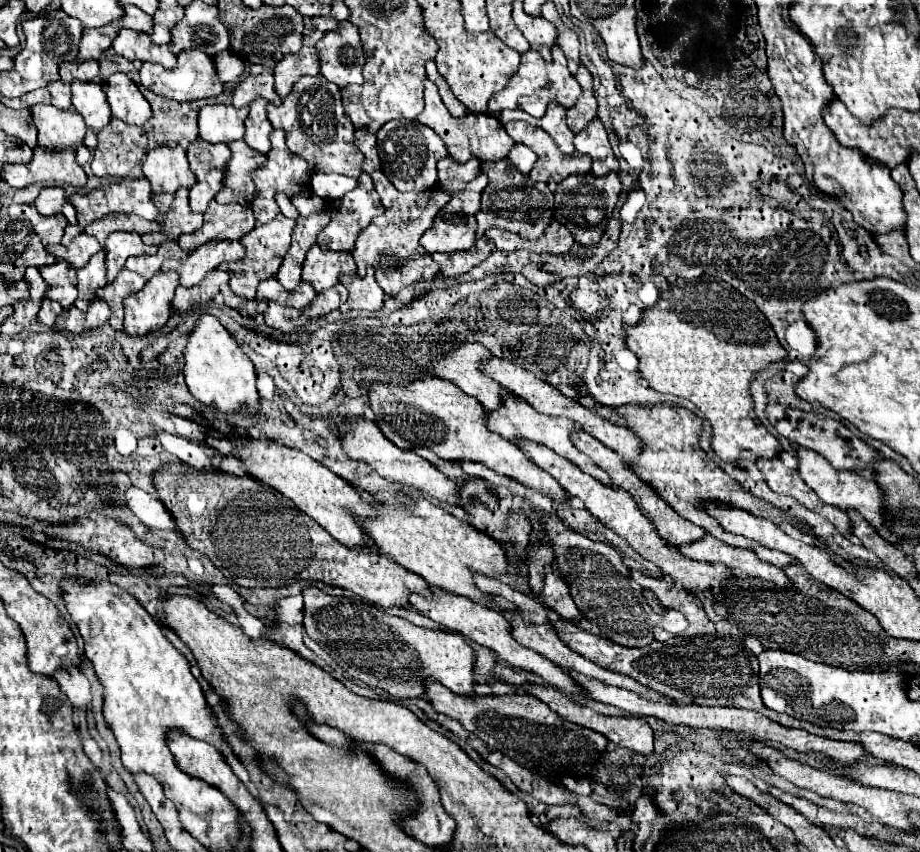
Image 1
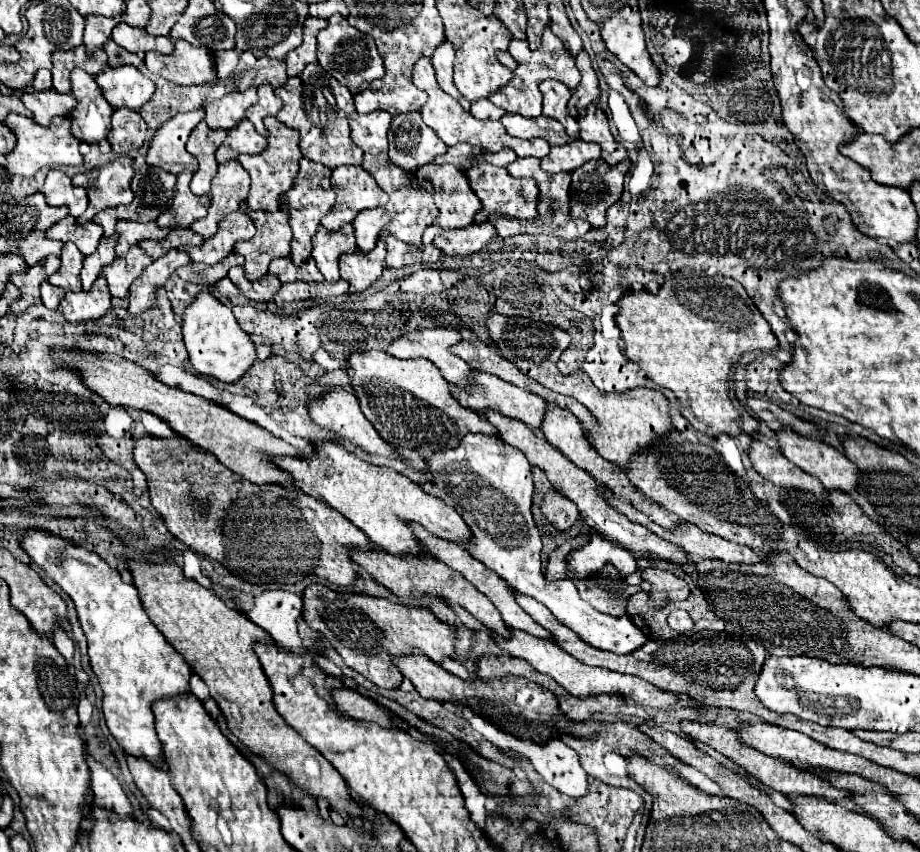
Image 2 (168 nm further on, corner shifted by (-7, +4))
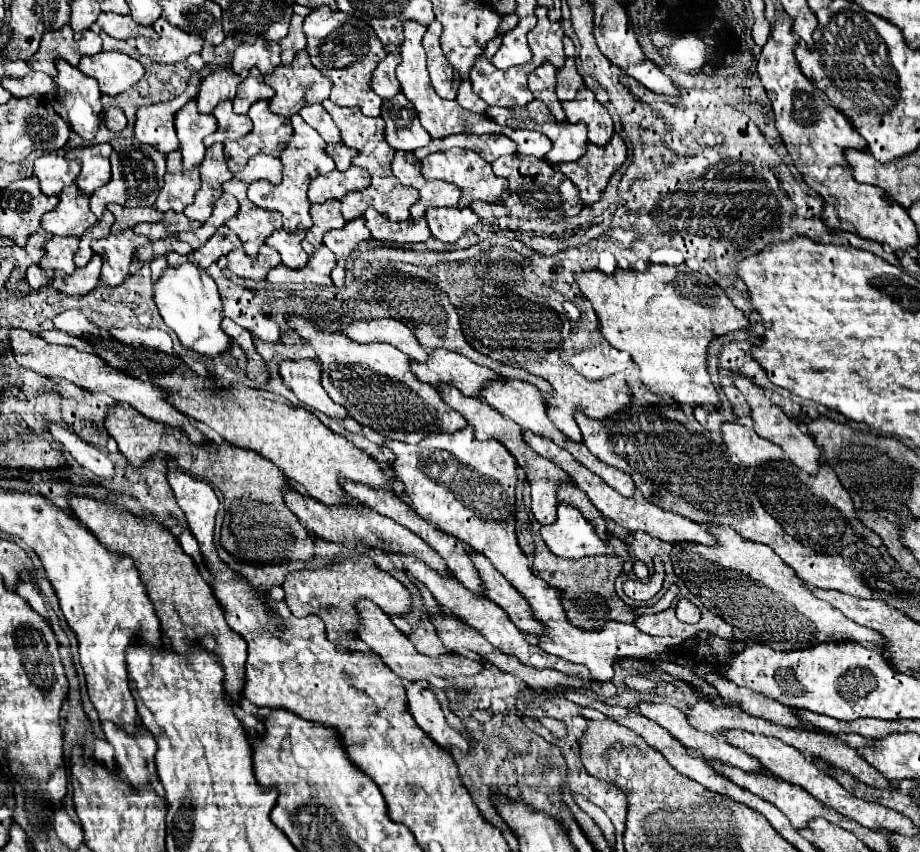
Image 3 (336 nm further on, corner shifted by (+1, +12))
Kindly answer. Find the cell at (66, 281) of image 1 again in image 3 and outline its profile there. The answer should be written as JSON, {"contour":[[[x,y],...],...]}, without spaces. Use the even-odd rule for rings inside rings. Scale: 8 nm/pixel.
{"contour":[[[54,237],[52,241],[48,241],[46,245],[46,257],[42,259],[42,263],[40,263],[40,267],[44,267],[44,269],[52,269],[52,271],[56,271],[56,269],[60,269],[60,271],[64,271],[64,273],[68,273],[68,275],[72,275],[74,273],[74,253],[76,253],[76,249],[78,249],[78,239],[76,237]]]}

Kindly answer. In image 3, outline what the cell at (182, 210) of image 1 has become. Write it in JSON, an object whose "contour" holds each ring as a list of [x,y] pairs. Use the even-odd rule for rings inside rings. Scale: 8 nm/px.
{"contour":[[[174,151],[166,155],[168,171],[164,175],[164,187],[154,203],[154,207],[162,213],[174,211],[180,213],[186,205],[194,201],[196,191],[200,189],[200,175],[198,171],[184,171],[182,169],[182,155]]]}

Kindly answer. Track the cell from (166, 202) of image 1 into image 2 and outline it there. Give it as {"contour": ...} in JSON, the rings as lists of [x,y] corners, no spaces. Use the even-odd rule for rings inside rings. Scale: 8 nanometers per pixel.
{"contour":[[[138,157],[134,159],[136,177],[132,177],[132,191],[136,199],[130,205],[110,207],[108,211],[100,211],[94,221],[104,229],[104,235],[112,235],[118,219],[132,221],[154,221],[166,207],[166,197],[174,197],[174,183],[177,177],[168,171],[156,171],[156,167],[148,167],[148,163]]]}

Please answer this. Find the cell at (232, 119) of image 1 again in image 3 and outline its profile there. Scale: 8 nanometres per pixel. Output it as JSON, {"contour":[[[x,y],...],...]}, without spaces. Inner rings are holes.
{"contour":[[[222,69],[222,71],[214,71],[208,77],[204,77],[198,97],[196,97],[198,111],[212,113],[218,107],[218,103],[234,99],[236,89],[246,79],[246,75],[248,75],[248,71],[242,71],[240,75],[236,75],[228,69]]]}

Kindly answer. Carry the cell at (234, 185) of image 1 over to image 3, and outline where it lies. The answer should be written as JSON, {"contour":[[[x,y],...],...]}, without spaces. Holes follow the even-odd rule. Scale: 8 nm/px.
{"contour":[[[232,101],[220,103],[220,107],[216,107],[214,111],[214,117],[218,121],[218,129],[204,141],[206,147],[224,139],[242,139],[252,129],[252,121],[248,119],[248,115],[236,115],[232,111]]]}

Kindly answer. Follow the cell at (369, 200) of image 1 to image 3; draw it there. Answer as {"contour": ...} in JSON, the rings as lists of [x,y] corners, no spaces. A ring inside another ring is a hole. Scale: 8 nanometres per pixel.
{"contour":[[[350,167],[346,171],[330,171],[324,175],[318,175],[312,179],[310,189],[308,189],[308,199],[312,205],[322,205],[326,201],[342,201],[346,193],[350,191],[364,191],[370,187],[370,175],[368,171],[360,167]]]}

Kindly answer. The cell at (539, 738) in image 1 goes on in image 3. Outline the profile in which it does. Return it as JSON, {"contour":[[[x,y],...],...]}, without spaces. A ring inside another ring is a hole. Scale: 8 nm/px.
{"contour":[[[362,599],[360,601],[360,617],[362,617],[362,625],[358,631],[358,637],[372,649],[376,651],[382,661],[400,677],[406,681],[428,681],[430,675],[434,677],[442,677],[442,679],[452,679],[456,675],[476,675],[480,671],[484,671],[484,665],[480,661],[472,661],[466,657],[458,657],[458,655],[450,655],[450,657],[442,657],[442,659],[430,659],[422,653],[416,651],[416,647],[412,645],[412,641],[392,623],[392,619],[388,615],[384,615],[384,611],[380,611],[380,607],[376,607],[376,603]]]}

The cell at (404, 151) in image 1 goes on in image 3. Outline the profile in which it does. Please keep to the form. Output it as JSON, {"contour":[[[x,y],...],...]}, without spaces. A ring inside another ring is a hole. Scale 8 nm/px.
{"contour":[[[396,95],[392,103],[382,105],[382,119],[386,121],[386,143],[396,151],[414,151],[432,141],[430,133],[420,125],[416,109],[404,95]]]}

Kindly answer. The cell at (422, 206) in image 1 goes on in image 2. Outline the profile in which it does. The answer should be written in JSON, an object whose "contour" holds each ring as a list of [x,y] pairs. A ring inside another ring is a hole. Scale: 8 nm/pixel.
{"contour":[[[374,111],[374,113],[368,113],[368,115],[352,113],[348,117],[352,141],[358,147],[364,149],[362,167],[374,177],[378,187],[382,187],[390,197],[384,207],[374,207],[374,209],[368,209],[368,211],[360,211],[360,215],[356,215],[356,219],[352,221],[354,233],[356,233],[356,243],[358,243],[358,249],[362,253],[368,253],[368,251],[374,249],[376,239],[378,239],[382,229],[388,229],[394,237],[398,237],[404,243],[422,245],[424,229],[430,223],[434,223],[436,217],[438,217],[438,207],[434,205],[432,195],[428,195],[428,191],[424,191],[416,183],[414,175],[408,175],[408,171],[404,171],[402,167],[396,167],[388,159],[388,139],[386,139],[386,135],[390,131],[390,121],[392,121],[392,115],[388,115],[386,111]]]}

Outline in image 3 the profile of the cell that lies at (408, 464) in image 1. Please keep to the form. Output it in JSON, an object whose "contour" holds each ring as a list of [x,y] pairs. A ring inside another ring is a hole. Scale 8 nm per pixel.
{"contour":[[[302,359],[302,361],[282,361],[280,363],[280,377],[284,385],[308,407],[322,411],[328,417],[344,419],[348,413],[342,405],[334,403],[326,389],[322,387],[322,371],[318,361]]]}

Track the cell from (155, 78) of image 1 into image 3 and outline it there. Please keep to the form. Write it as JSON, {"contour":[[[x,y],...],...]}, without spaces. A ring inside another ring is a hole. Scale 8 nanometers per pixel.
{"contour":[[[158,19],[154,23],[154,31],[160,35],[158,41],[138,37],[136,49],[156,63],[180,63],[204,49],[204,39],[172,27],[166,19]]]}

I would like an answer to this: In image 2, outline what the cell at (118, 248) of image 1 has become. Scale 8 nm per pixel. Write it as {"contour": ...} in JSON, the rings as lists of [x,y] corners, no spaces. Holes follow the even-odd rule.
{"contour":[[[120,219],[120,223],[116,225],[116,231],[120,235],[116,243],[116,255],[124,255],[132,245],[136,245],[142,239],[164,239],[170,233],[170,229],[160,229],[154,221],[136,223],[126,219]]]}

